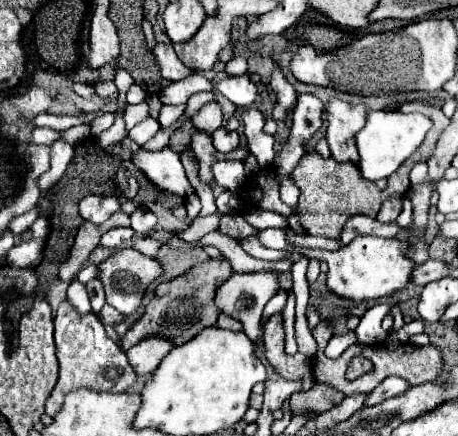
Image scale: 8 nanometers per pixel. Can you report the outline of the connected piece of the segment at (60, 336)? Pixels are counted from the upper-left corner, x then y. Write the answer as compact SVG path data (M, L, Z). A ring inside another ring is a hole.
M67 301L59 305L55 315L55 345L59 359L59 381L47 399L45 413L55 417L61 411L65 395L77 389L93 389L93 391L109 391L109 393L125 393L137 379L125 351L111 341L105 333L103 323L97 315L81 315Z

